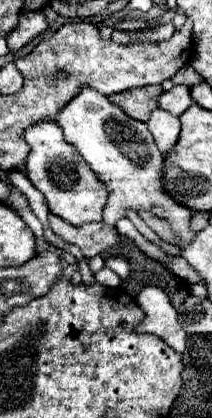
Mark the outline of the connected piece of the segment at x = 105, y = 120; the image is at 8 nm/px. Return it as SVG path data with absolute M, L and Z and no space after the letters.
M84 88L84 92L80 92L74 100L70 100L60 110L60 116L56 118L56 122L62 126L66 142L76 148L76 152L94 170L96 178L104 184L104 188L108 192L108 202L104 206L104 222L108 226L114 226L122 216L126 216L128 210L136 210L136 212L138 210L150 210L156 216L160 216L162 220L168 220L168 224L172 224L172 228L176 230L176 234L182 236L184 246L192 242L194 232L190 230L190 210L186 206L178 204L164 190L164 184L160 180L164 176L164 154L156 148L154 138L152 138L152 134L150 134L150 130L148 130L148 126L144 122L132 120L130 116L126 116L124 112L120 112L120 108L116 108L114 104L110 104L106 96L100 96L98 92L92 92L90 88Z

